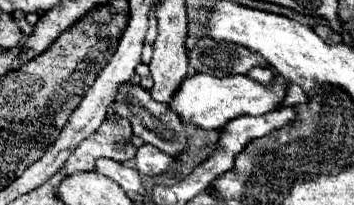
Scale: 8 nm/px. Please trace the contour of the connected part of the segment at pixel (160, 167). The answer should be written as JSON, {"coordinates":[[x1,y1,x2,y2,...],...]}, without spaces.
{"coordinates":[[145,144,137,150,135,162,137,162,137,170,143,176,157,176,157,174,165,174,165,172,171,170,173,158,167,156,165,152,161,152,159,148]]}

